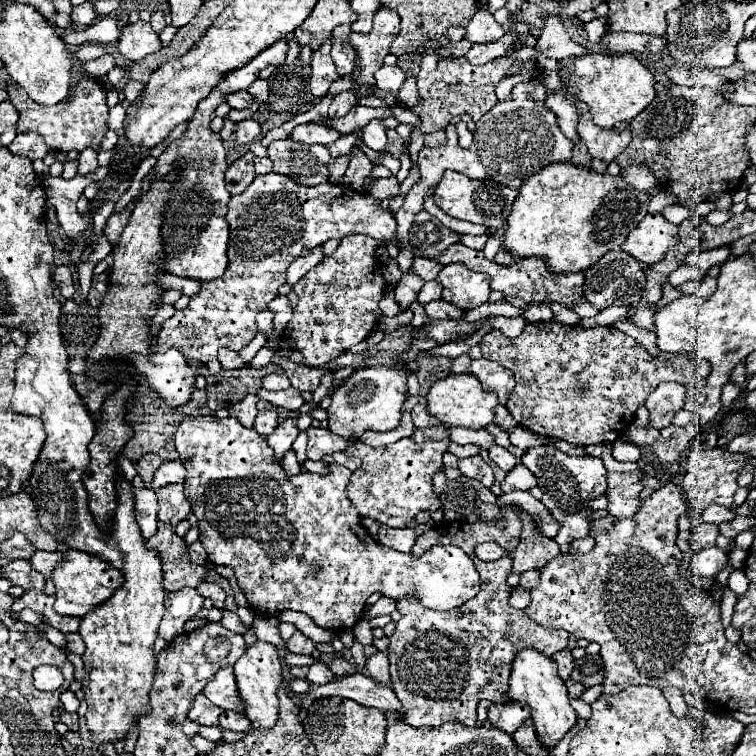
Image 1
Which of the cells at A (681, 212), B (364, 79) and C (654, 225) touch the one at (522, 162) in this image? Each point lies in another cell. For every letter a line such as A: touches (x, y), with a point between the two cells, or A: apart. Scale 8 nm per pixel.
A: apart
B: apart
C: apart

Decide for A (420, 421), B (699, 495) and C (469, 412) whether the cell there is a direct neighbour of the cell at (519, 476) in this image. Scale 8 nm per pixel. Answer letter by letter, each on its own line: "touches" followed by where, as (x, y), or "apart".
A: apart
B: apart
C: apart

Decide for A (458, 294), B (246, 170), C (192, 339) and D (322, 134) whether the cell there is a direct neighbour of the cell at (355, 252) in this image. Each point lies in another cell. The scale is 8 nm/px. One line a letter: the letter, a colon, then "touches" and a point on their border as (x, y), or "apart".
A: apart
B: apart
C: touches (363, 234)
D: apart

